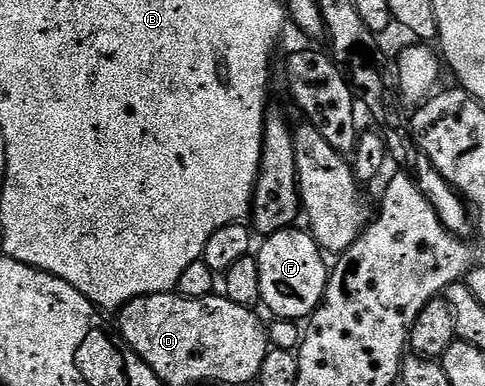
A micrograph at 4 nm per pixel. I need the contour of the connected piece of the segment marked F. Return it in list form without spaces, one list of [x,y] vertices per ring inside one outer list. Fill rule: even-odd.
[[[291,226],[274,235],[266,235],[262,242],[265,244],[261,248],[258,246],[255,251],[259,265],[261,303],[273,317],[281,321],[308,320],[321,306],[331,274],[330,264],[325,264],[323,248],[308,230],[297,230],[296,226]]]

